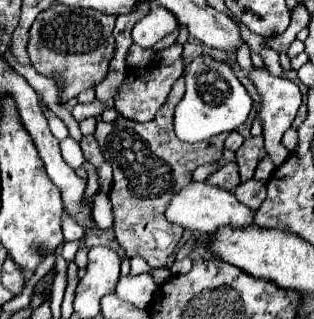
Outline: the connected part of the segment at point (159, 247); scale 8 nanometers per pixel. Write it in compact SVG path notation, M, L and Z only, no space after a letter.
M179 78L169 94L169 100L163 104L153 120L145 124L123 116L119 116L115 122L99 120L93 134L101 146L105 162L113 166L113 186L109 198L113 204L113 230L117 242L129 258L143 258L151 266L151 270L167 266L167 260L185 230L165 218L165 208L169 206L171 196L181 192L191 182L191 174L197 166L221 160L223 152L223 134L211 136L209 140L201 140L195 144L177 140L173 132L173 112L183 94L185 84Z

